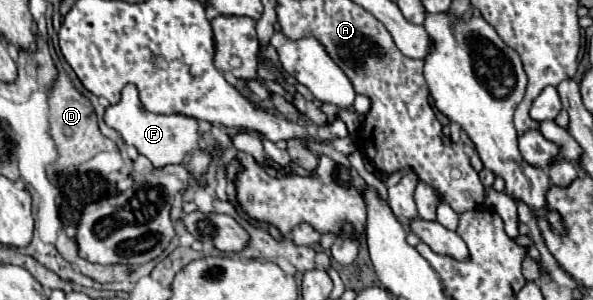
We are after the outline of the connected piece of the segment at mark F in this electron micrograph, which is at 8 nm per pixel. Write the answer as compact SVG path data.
M133 84L123 88L123 96L117 104L109 106L105 112L105 124L117 130L125 144L133 144L139 154L147 156L155 168L161 168L165 164L181 164L185 154L191 150L197 150L199 132L197 132L197 120L183 116L183 114L153 114L141 106L141 100L137 96L137 90Z

